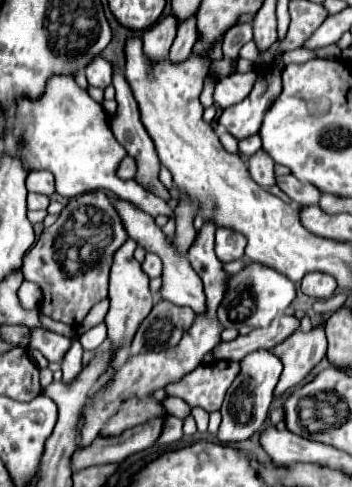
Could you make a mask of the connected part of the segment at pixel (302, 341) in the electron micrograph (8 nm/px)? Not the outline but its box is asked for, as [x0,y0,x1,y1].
[270,324,328,398]

